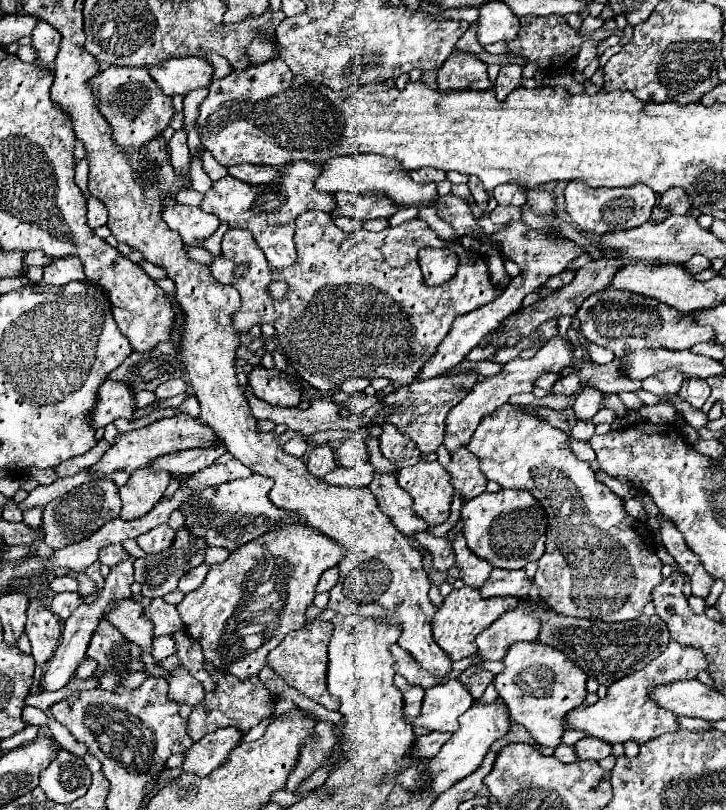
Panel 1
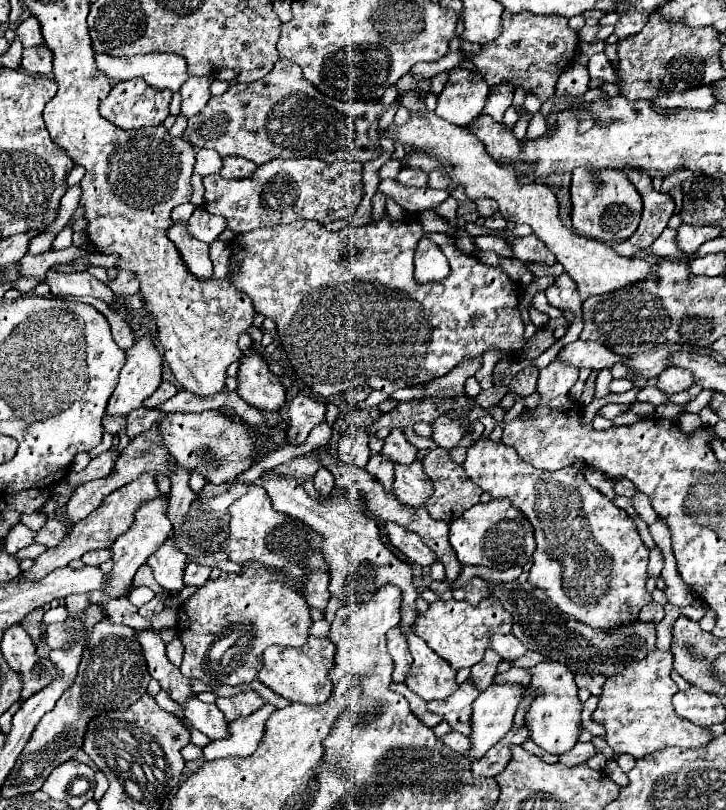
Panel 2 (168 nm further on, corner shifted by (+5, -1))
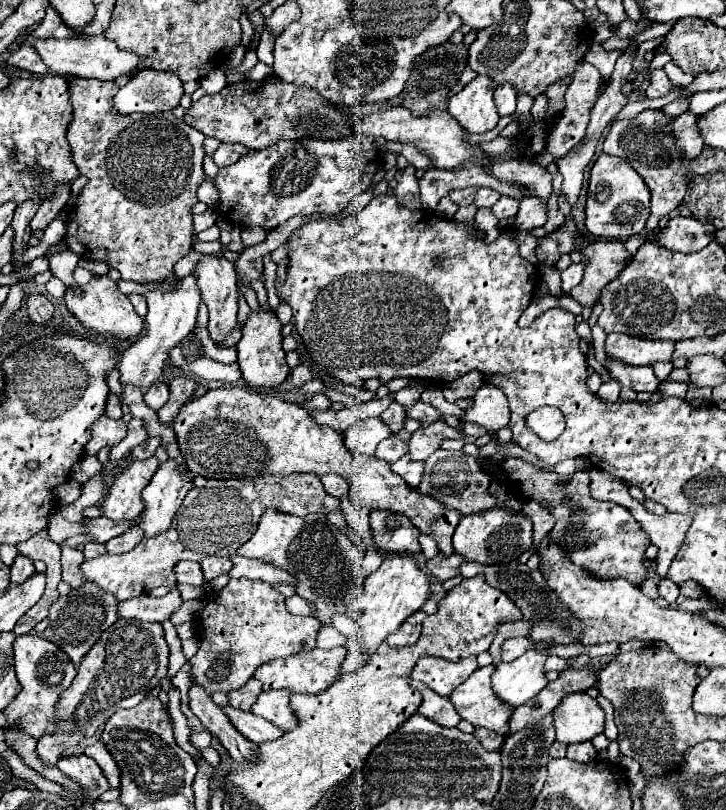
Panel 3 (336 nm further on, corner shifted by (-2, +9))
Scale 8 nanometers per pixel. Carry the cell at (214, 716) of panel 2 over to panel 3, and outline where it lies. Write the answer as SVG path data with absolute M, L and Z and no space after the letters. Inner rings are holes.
M230 705L228 707L222 707L224 713L228 713L232 725L244 735L248 737L252 743L266 743L266 741L276 741L278 737L282 737L286 731L272 725L270 721L266 721L264 717L258 717L254 713L246 713L246 711L240 711L240 709L232 709Z

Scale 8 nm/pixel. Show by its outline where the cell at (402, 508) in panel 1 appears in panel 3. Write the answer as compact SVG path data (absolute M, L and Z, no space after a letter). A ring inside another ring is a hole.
M390 435L388 439L384 439L384 441L378 443L376 457L392 463L392 461L398 461L406 451L408 451L408 443L402 441L402 439L398 439L398 437L394 437L394 435Z

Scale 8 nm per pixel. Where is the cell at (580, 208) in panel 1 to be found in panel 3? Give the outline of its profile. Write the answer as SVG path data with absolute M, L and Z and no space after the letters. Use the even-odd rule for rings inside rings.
M602 153L590 175L588 203L586 203L586 229L600 239L626 241L632 235L640 235L646 229L650 217L650 189L644 179L620 157Z

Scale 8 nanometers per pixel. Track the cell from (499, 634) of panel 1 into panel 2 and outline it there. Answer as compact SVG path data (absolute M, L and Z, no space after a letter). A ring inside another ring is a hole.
M507 633L507 635L491 635L489 647L497 655L501 655L503 659L517 659L517 657L521 657L521 655L527 653L525 645L517 637L513 637L511 633Z

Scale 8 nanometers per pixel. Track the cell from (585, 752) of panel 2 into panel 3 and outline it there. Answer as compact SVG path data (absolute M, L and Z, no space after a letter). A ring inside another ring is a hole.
M590 741L576 743L576 745L568 745L566 757L572 759L572 761L578 761L578 763L590 763L596 757L596 749L594 749L594 745Z

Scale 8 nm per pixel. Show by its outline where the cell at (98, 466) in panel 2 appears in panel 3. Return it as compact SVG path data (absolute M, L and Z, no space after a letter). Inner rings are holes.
M132 419L132 421L128 423L128 435L126 435L126 439L124 439L120 445L116 445L116 447L110 449L110 461L118 461L118 459L126 457L136 445L144 443L146 439L148 439L148 431L146 431L144 421Z

